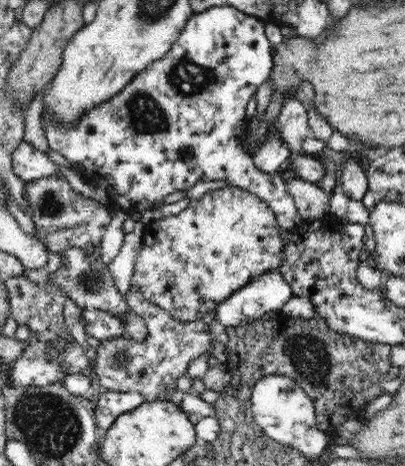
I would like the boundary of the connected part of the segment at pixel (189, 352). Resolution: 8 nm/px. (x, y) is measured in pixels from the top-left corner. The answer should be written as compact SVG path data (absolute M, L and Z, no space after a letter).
M130 285L126 299L133 312L144 319L147 335L141 341L123 336L99 340L93 364L98 384L103 391L139 392L148 402L170 402L168 390L177 388L178 378L185 376L189 364L196 357L200 358L202 354L211 356L215 336L210 333L209 324L202 319L181 321L172 318L166 310L148 301L136 285Z

